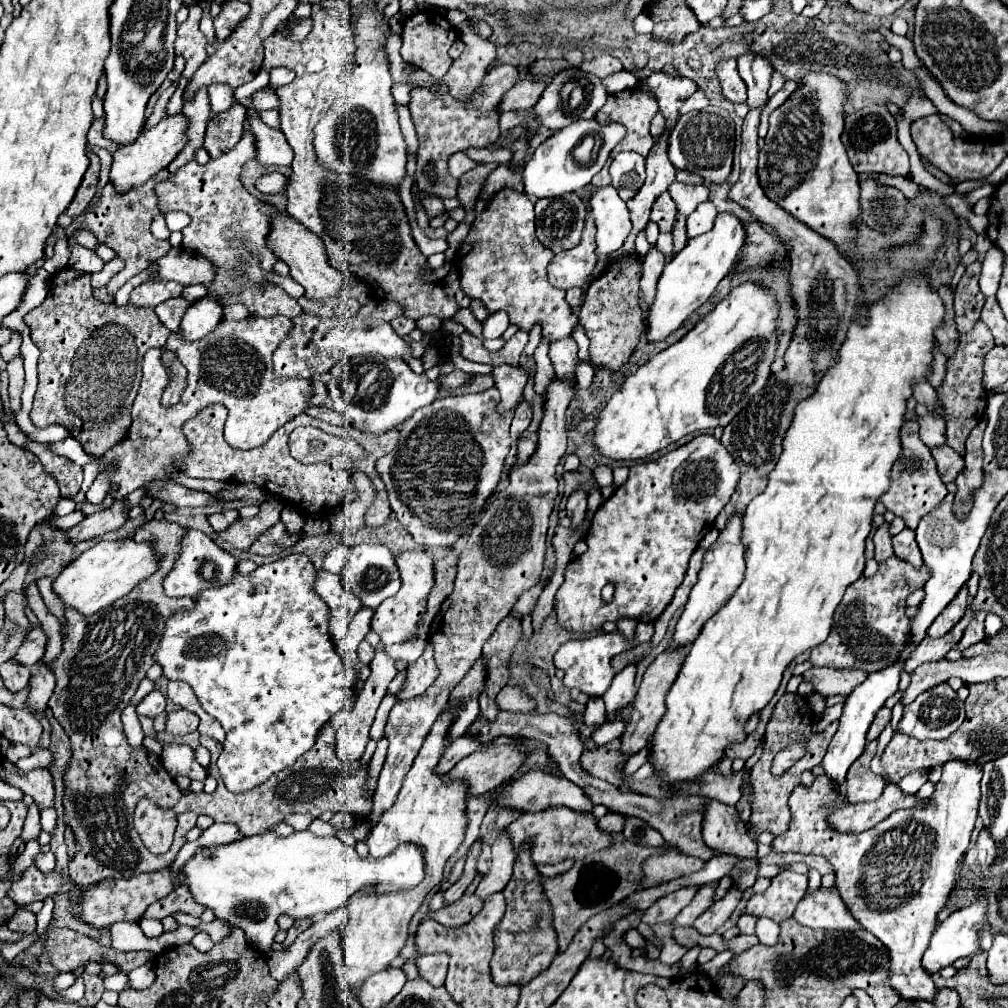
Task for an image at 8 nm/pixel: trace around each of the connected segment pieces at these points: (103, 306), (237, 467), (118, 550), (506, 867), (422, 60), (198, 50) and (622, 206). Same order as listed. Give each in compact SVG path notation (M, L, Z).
M70 266L56 272L50 280L48 298L34 310L24 316L24 322L30 328L30 338L40 350L38 358L38 388L34 396L34 406L30 412L30 420L34 426L44 428L50 424L62 424L68 428L70 436L76 438L86 454L102 456L116 442L120 442L130 424L132 402L140 384L140 364L142 356L148 348L164 348L170 330L162 326L154 308L136 308L132 304L116 306L96 300L92 296L90 274L72 270Z
M212 406L212 408L204 408L204 412L200 412L200 416L192 418L186 426L184 426L184 436L190 444L190 452L180 458L180 460L174 460L176 468L190 476L190 478L212 478L212 480L222 480L222 482L254 482L258 484L260 488L266 488L272 496L280 496L284 502L290 502L294 504L298 510L302 512L308 512L308 514L318 514L318 512L324 512L328 508L328 500L334 500L334 472L336 468L346 468L346 474L354 474L354 472L364 472L372 484L374 484L374 490L376 490L376 500L374 500L374 512L368 512L366 510L366 524L370 528L376 528L376 526L382 526L388 516L390 516L390 506L388 506L388 496L386 496L386 490L384 490L384 484L382 480L376 476L376 470L372 472L372 462L376 462L378 456L384 456L388 454L390 450L394 450L396 446L396 440L398 440L398 430L388 430L380 436L362 436L362 440L358 440L362 446L374 446L374 458L372 454L368 454L366 458L362 460L346 460L338 456L330 458L328 462L318 462L318 464L302 464L298 460L294 460L288 452L288 436L294 428L298 426L314 426L314 428L322 428L322 430L336 430L332 428L330 424L322 422L322 420L316 420L316 418L310 418L306 414L300 414L296 416L294 420L286 422L282 428L278 428L270 440L266 444L262 444L260 448L256 450L236 450L236 448L230 448L224 440L223 430L224 424L227 418L228 410L224 406Z
M134 540L98 542L94 544L94 548L82 552L78 560L68 564L58 578L54 578L52 590L62 600L64 608L74 608L86 618L130 594L130 590L140 580L146 580L154 570L156 570L156 556L150 544Z
M502 830L502 834L494 840L492 844L492 866L490 870L482 876L478 888L476 888L476 894L486 900L490 894L502 890L510 876L512 876L512 866L514 866L514 848L512 848L512 840L508 836L506 830Z
M416 12L412 14L406 22L404 22L404 32L402 32L402 58L410 64L414 64L416 68L434 74L434 78L444 76L444 72L448 72L452 58L448 56L450 46L456 40L456 30L454 26L438 12Z
M198 4L190 6L190 16L188 16L186 22L182 22L178 26L178 34L176 34L176 42L174 42L176 54L186 60L186 66L184 66L184 72L182 72L182 78L186 82L192 80L198 66L206 60L206 50L204 48L206 48L208 40L198 28L200 16L202 16L202 8Z
M604 186L596 188L590 200L592 216L596 220L596 256L606 256L614 250L618 250L626 236L632 230L630 224L630 212L626 208L626 202L618 196L616 188Z

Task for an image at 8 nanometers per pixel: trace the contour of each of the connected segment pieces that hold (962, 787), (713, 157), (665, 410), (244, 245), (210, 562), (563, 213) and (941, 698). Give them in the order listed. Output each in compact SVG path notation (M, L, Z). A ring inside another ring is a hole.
M958 760L944 764L942 777L926 805L896 810L860 836L842 836L828 828L828 812L840 806L824 806L824 802L838 800L842 794L832 792L832 784L818 776L812 788L800 784L792 792L790 828L786 834L776 836L772 844L778 852L820 854L830 860L836 870L836 890L862 928L884 944L890 960L890 986L904 1000L932 1002L936 996L932 976L924 972L920 960L936 930L936 914L944 908L954 888L960 860L970 844L980 804L980 772L980 768L960 764Z
M706 106L700 112L688 112L676 122L668 140L668 158L678 170L690 170L704 178L706 184L722 184L732 170L734 122L730 114L718 106Z
M744 282L730 292L714 310L704 316L694 330L690 330L680 342L672 344L664 352L656 354L636 374L628 376L614 392L608 404L600 410L594 428L596 450L610 460L642 460L668 444L678 442L686 434L726 426L746 404L760 392L770 376L770 364L776 352L776 302L772 294L754 282Z
M244 132L242 140L224 156L210 160L208 164L198 164L196 160L188 162L172 176L172 180L166 180L156 188L156 196L160 196L160 208L164 212L178 210L192 218L190 226L182 230L182 246L196 250L218 268L218 276L208 286L210 296L216 296L224 306L244 302L252 316L282 314L296 318L302 312L296 298L264 280L264 272L270 272L278 260L266 246L270 214L274 208L248 194L240 184L240 170L250 158L254 158L254 142L252 134ZM262 282L266 288L260 288Z
M186 530L180 540L180 556L174 562L170 574L164 578L164 592L166 596L196 596L200 588L216 588L220 584L228 584L228 580L236 574L236 558L218 548L204 532L200 530Z
M570 192L536 202L536 236L554 254L574 248L584 230L586 204Z
M938 684L926 692L922 692L912 704L904 706L904 714L898 724L898 730L902 734L914 736L918 740L928 740L928 738L930 740L944 740L960 728L964 718L966 718L964 702L958 700L958 694L948 684Z

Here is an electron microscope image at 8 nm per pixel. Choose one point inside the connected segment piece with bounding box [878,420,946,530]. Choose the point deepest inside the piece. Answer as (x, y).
(916, 488)

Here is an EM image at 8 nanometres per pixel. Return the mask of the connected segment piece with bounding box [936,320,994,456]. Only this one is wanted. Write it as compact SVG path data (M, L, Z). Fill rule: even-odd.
M978 320L970 332L960 334L958 350L954 352L954 356L946 360L946 378L942 386L936 388L940 406L942 406L942 416L946 420L946 444L954 448L960 456L964 456L966 452L964 442L970 430L982 420L986 410L988 392L982 386L982 366L984 366L984 356L992 346L994 346L994 340L992 340L992 334L988 332L988 326L982 320Z

